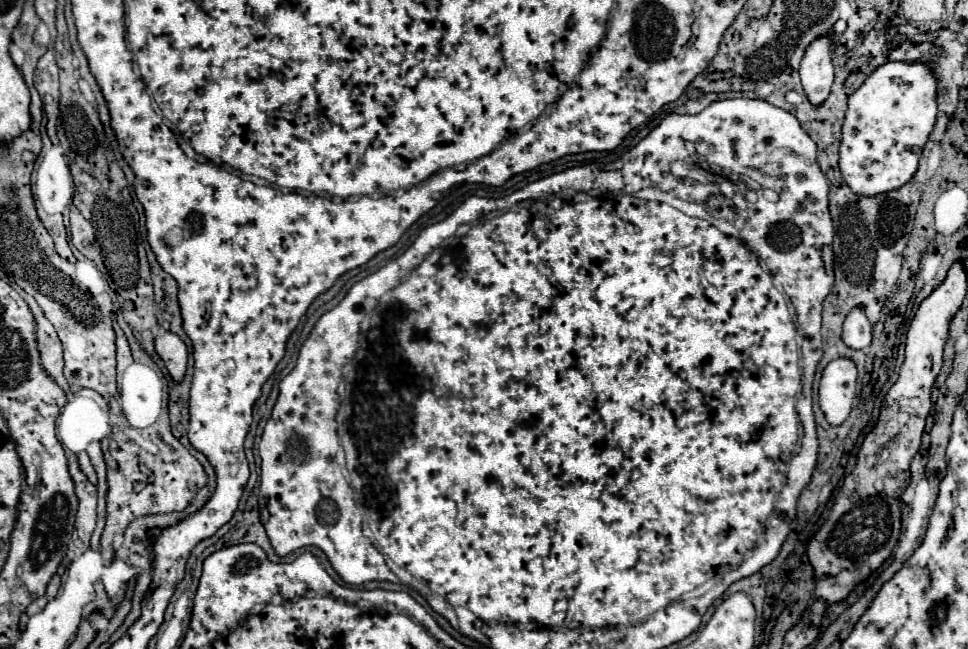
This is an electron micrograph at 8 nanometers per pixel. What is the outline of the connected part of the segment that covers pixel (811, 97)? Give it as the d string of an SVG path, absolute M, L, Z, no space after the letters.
M820 37L820 41L814 41L808 47L808 53L800 63L800 79L808 101L814 107L820 107L826 101L834 81L832 49L828 41L824 41L824 37Z

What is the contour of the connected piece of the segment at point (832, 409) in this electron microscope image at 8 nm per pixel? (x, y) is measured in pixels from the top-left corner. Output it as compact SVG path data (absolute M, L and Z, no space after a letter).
M838 357L826 365L820 379L818 401L832 427L838 427L848 419L856 397L856 379L856 367L846 357Z

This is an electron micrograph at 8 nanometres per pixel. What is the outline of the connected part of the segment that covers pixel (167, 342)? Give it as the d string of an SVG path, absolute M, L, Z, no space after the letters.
M160 331L160 335L156 337L156 351L166 363L166 369L170 371L172 379L182 381L186 371L186 359L188 359L184 341L172 331Z

